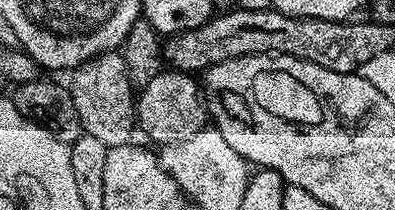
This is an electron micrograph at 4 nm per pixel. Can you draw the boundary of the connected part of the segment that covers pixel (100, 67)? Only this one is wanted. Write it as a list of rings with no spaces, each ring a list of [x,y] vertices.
[[[113,50],[94,55],[92,59],[87,59],[82,65],[74,68],[70,75],[69,90],[73,97],[73,105],[77,105],[77,117],[81,117],[84,132],[97,137],[97,141],[104,143],[108,149],[132,142],[134,135],[131,134],[137,131],[137,91],[131,85],[129,69],[122,54],[118,50]]]

